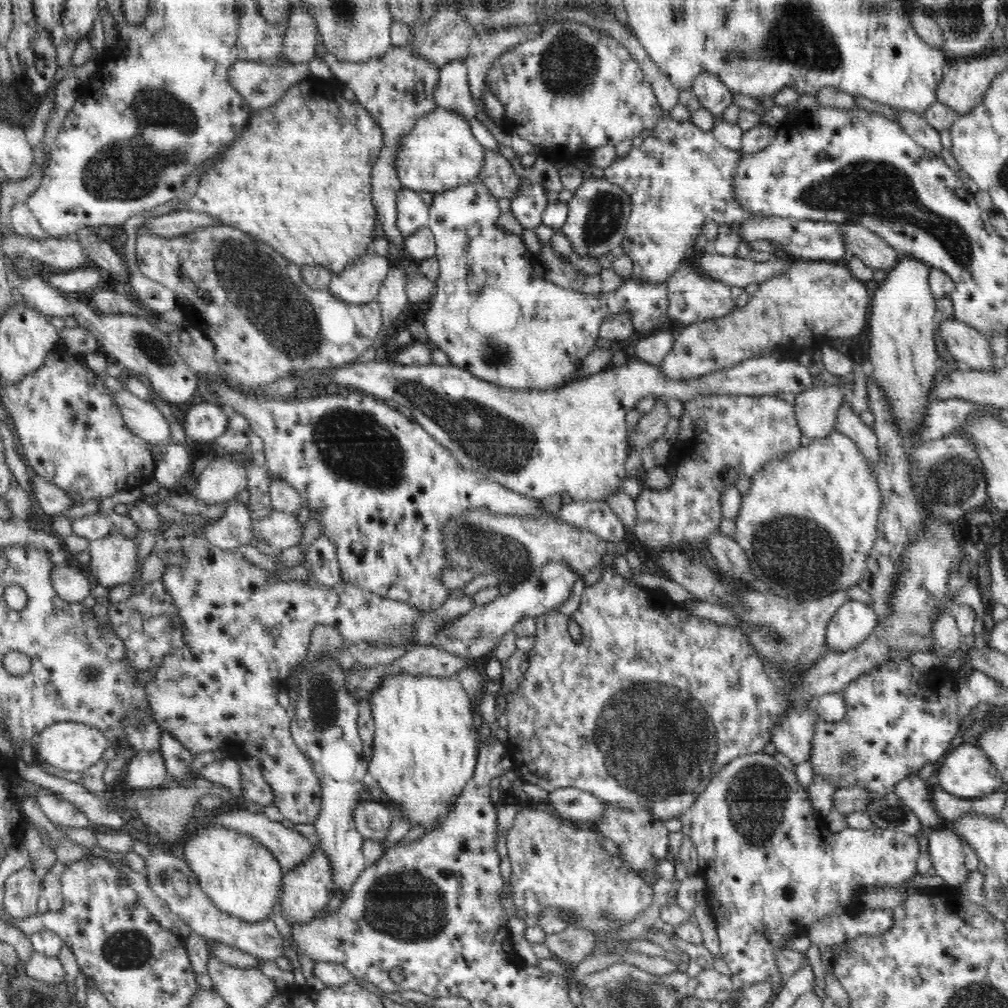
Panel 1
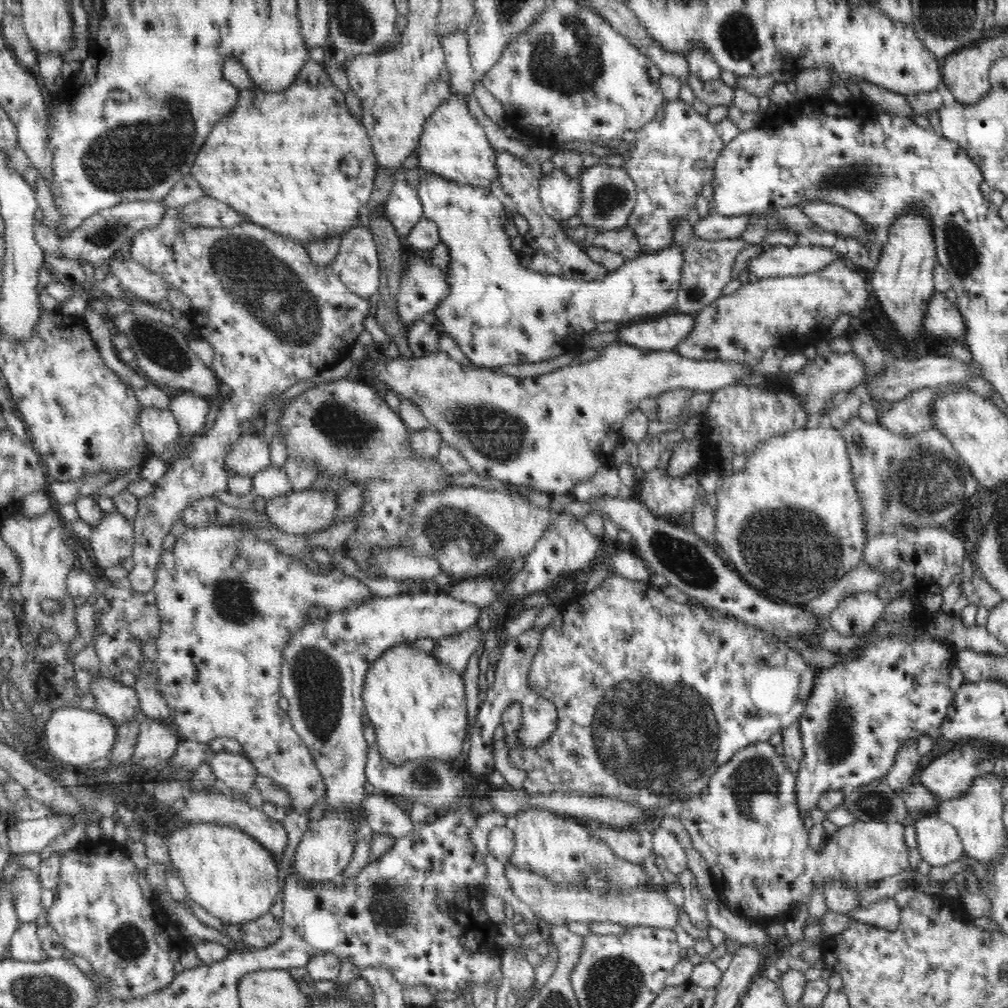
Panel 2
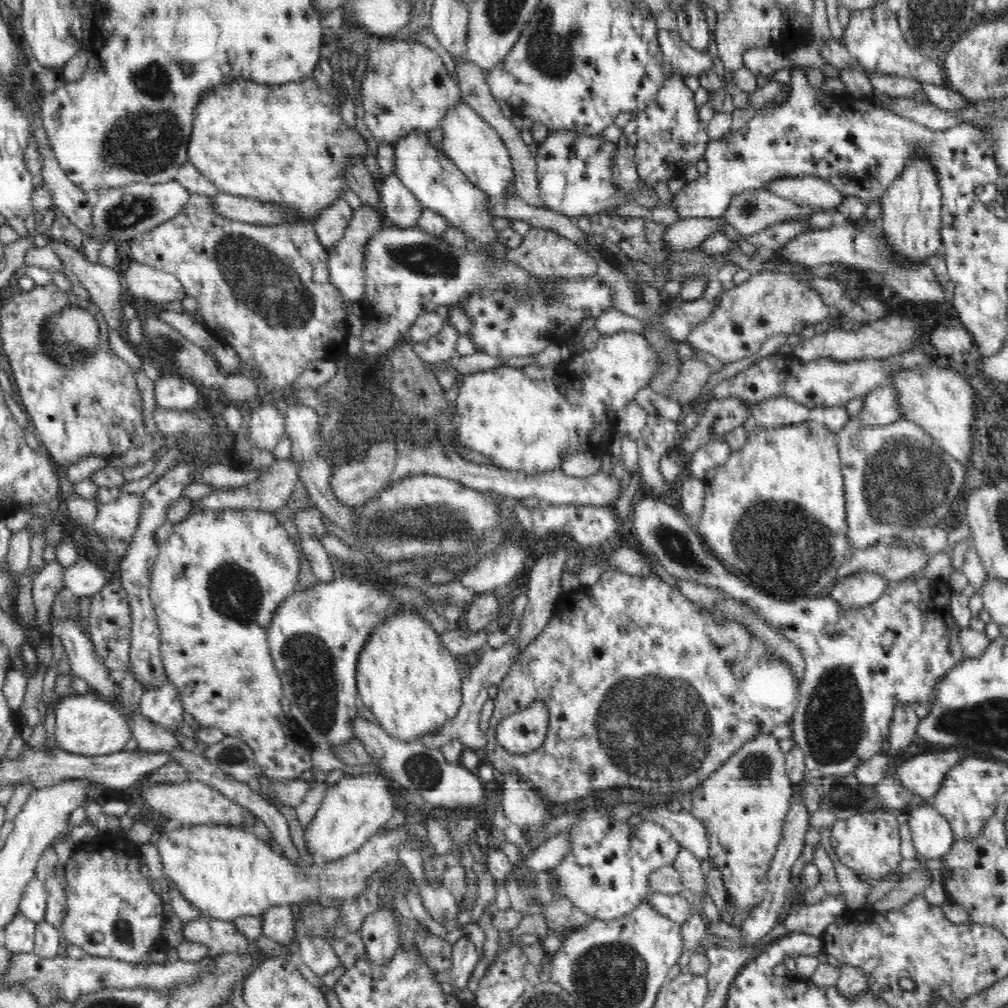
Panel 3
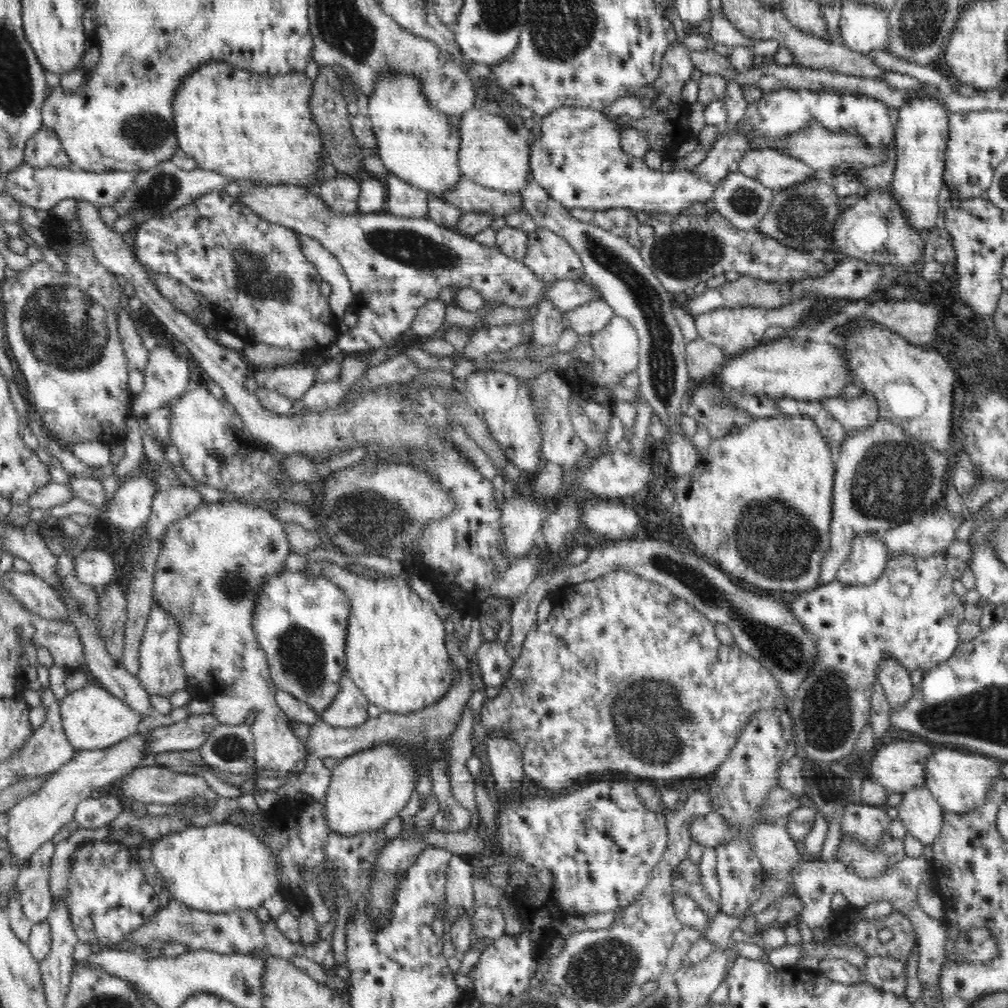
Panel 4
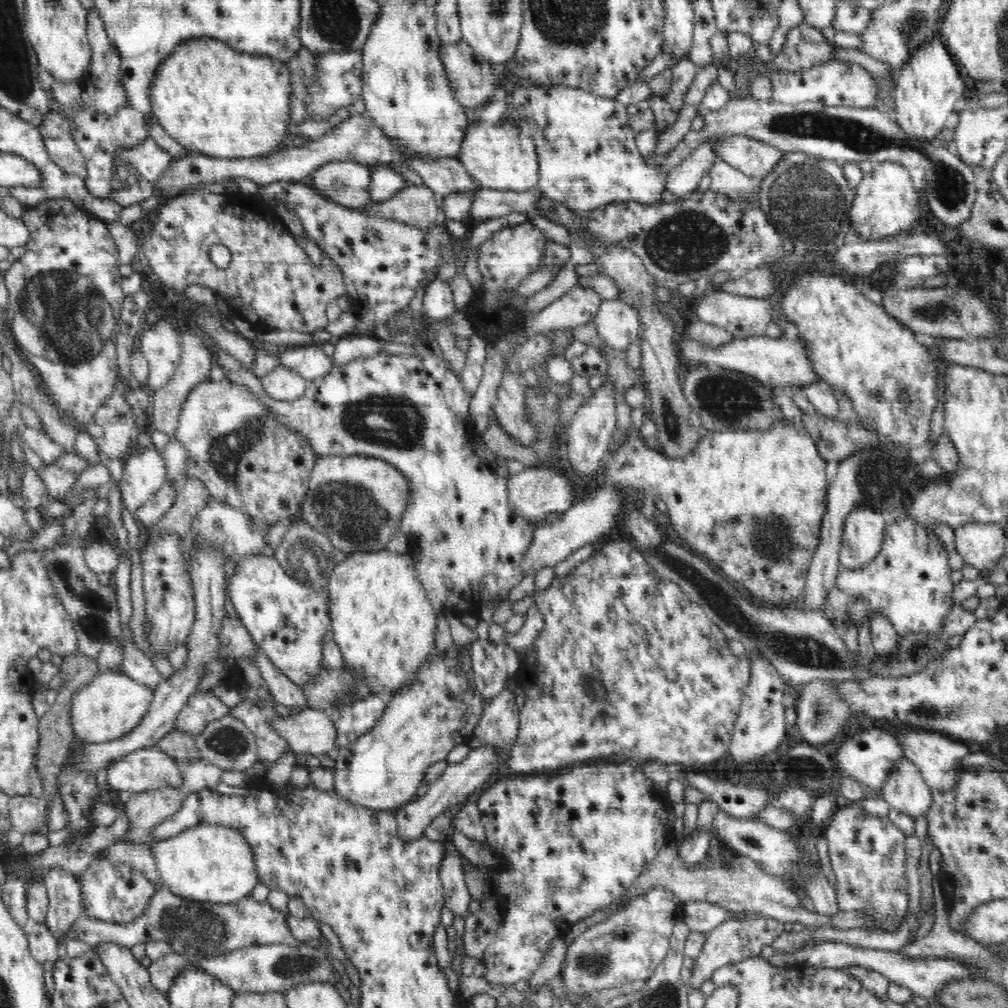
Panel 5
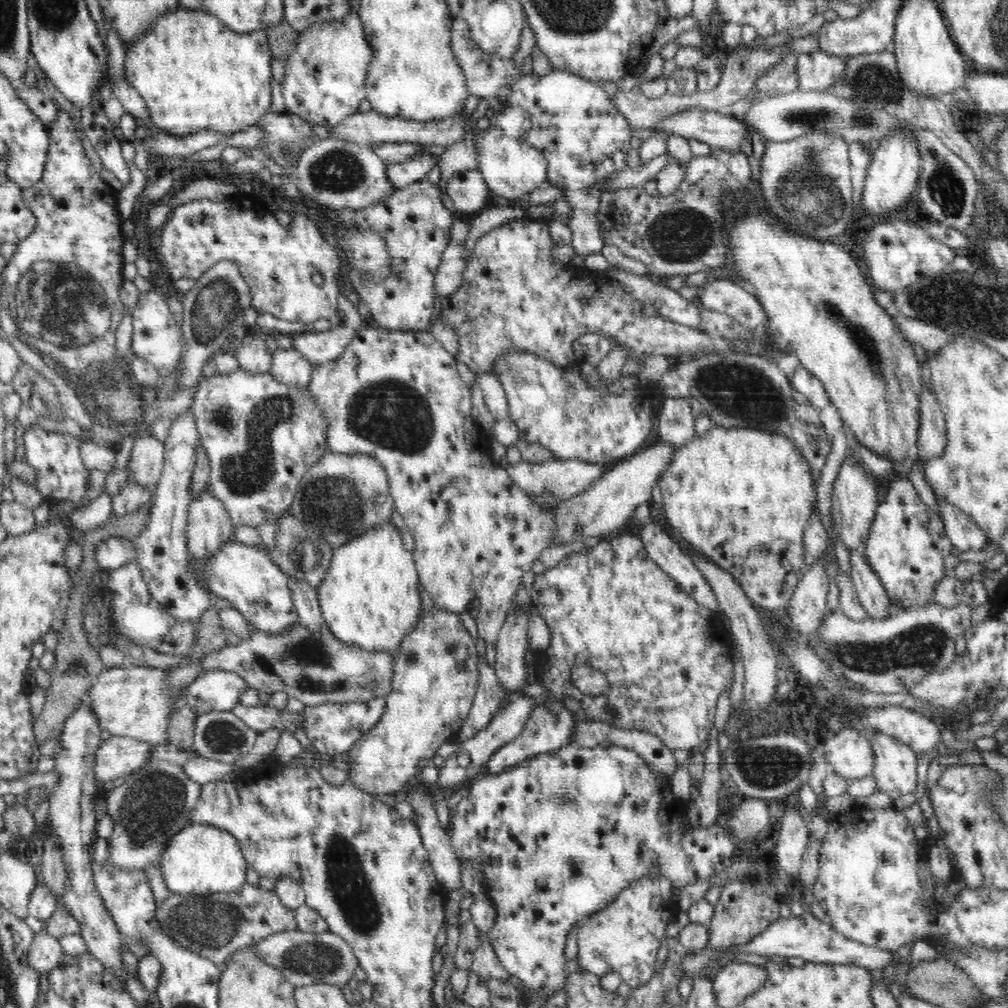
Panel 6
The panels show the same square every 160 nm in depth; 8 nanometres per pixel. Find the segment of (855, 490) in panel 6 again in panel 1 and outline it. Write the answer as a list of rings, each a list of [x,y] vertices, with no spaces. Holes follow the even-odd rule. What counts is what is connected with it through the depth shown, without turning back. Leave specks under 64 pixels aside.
[[[850,600],[829,620],[826,643],[830,651],[845,653],[866,640],[879,624],[878,615],[870,605]]]

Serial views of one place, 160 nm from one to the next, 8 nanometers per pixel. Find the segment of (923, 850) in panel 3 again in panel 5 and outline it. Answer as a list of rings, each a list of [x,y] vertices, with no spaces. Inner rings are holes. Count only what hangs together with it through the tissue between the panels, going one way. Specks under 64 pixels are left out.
[[[902,757],[894,765],[879,792],[891,808],[915,821],[920,817],[926,818],[932,806],[930,787],[920,774],[920,769],[906,757]]]

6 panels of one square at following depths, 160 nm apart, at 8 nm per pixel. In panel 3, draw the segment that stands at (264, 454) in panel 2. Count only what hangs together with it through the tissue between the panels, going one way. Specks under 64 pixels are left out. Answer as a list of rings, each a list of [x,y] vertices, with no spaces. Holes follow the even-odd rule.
[[[273,400],[252,406],[249,432],[256,446],[273,452],[285,432],[284,413],[280,413]]]

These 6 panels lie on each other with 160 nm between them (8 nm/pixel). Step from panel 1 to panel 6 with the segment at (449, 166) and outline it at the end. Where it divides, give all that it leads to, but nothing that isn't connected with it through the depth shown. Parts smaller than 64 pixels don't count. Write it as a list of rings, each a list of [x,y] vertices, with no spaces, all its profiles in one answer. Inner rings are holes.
[[[492,126],[485,132],[480,132],[476,142],[474,148],[477,150],[478,170],[482,173],[488,190],[492,190],[496,196],[516,200],[522,198],[524,194],[530,194],[532,190],[548,181],[546,157],[525,140],[508,138],[499,128]]]

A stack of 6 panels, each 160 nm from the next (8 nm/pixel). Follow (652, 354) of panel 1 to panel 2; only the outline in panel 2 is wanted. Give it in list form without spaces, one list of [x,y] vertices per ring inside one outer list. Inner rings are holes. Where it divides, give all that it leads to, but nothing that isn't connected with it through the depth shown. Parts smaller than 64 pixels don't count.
[[[661,314],[646,322],[634,322],[628,326],[620,326],[616,336],[625,344],[636,346],[647,352],[660,350],[675,351],[695,326],[695,314]]]

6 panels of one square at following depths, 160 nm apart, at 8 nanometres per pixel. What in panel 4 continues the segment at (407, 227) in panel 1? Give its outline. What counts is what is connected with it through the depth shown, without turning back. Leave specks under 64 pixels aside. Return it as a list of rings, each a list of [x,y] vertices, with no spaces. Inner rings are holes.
[[[389,174],[384,178],[386,187],[386,204],[384,212],[396,216],[428,219],[428,200],[426,191]]]

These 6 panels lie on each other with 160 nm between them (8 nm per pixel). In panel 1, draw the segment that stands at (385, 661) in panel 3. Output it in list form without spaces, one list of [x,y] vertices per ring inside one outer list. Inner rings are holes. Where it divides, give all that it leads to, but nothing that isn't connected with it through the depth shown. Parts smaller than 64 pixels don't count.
[[[396,673],[380,681],[369,696],[369,705],[375,722],[375,735],[368,772],[386,793],[388,805],[395,815],[407,818],[413,828],[421,826],[425,834],[430,834],[442,824],[442,818],[448,818],[475,771],[479,744],[472,701],[456,677]]]

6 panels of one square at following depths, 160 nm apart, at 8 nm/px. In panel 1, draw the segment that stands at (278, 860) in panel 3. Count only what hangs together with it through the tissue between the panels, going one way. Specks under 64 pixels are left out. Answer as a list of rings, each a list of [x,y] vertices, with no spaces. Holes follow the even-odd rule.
[[[217,824],[210,828],[198,827],[198,830],[191,834],[190,840],[186,840],[181,856],[198,877],[198,886],[221,911],[248,922],[270,918],[278,893],[281,892],[283,873],[277,859],[259,841],[248,834],[241,834]]]

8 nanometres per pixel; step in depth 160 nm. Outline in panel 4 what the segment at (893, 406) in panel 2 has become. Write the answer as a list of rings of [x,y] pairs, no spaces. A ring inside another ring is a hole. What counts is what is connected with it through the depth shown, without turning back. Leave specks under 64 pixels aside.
[[[864,393],[854,400],[826,398],[820,400],[819,404],[851,431],[868,429],[880,419],[876,399],[869,393]]]

